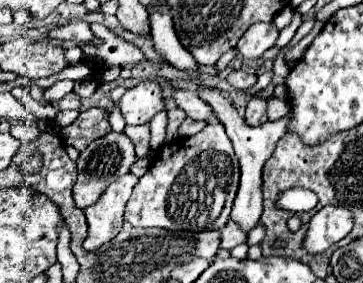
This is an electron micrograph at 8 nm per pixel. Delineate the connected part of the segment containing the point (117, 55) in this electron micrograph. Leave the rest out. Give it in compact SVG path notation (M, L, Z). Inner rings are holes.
M92 24L90 28L96 34L96 38L102 40L102 44L82 44L80 48L82 48L84 56L98 56L108 66L128 66L128 64L134 66L134 64L140 64L146 60L144 54L136 46L126 44L122 38L114 36L102 24Z

